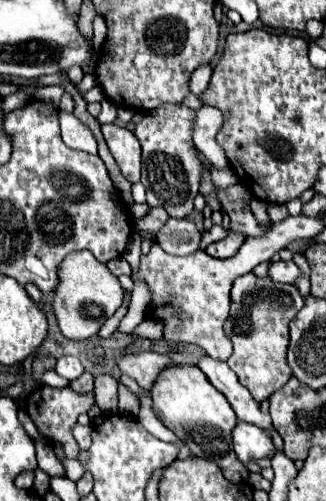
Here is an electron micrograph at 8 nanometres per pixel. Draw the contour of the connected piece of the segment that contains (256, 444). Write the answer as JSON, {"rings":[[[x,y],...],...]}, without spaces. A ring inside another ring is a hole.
{"rings":[[[240,421],[234,427],[232,437],[234,437],[234,451],[244,465],[250,463],[250,461],[256,463],[260,457],[272,455],[272,441],[256,425]]]}

